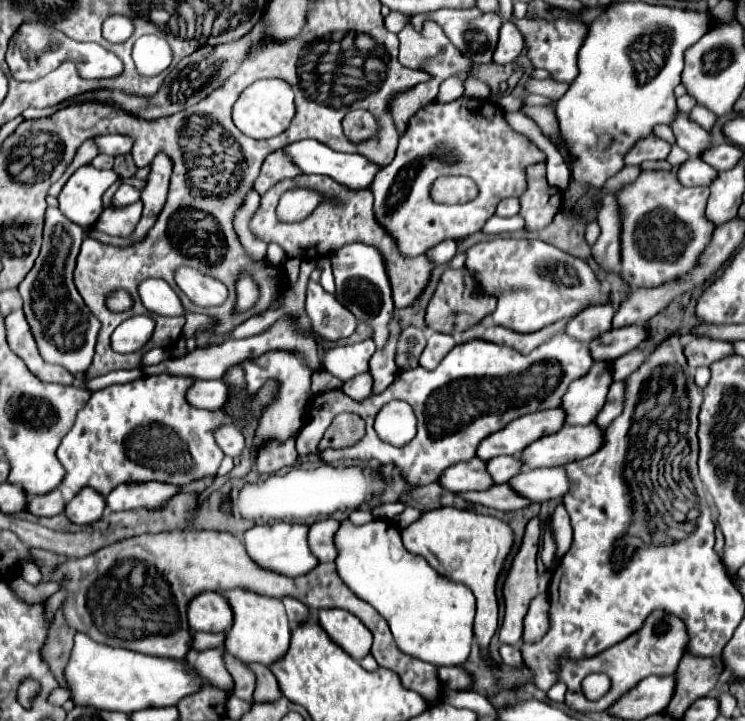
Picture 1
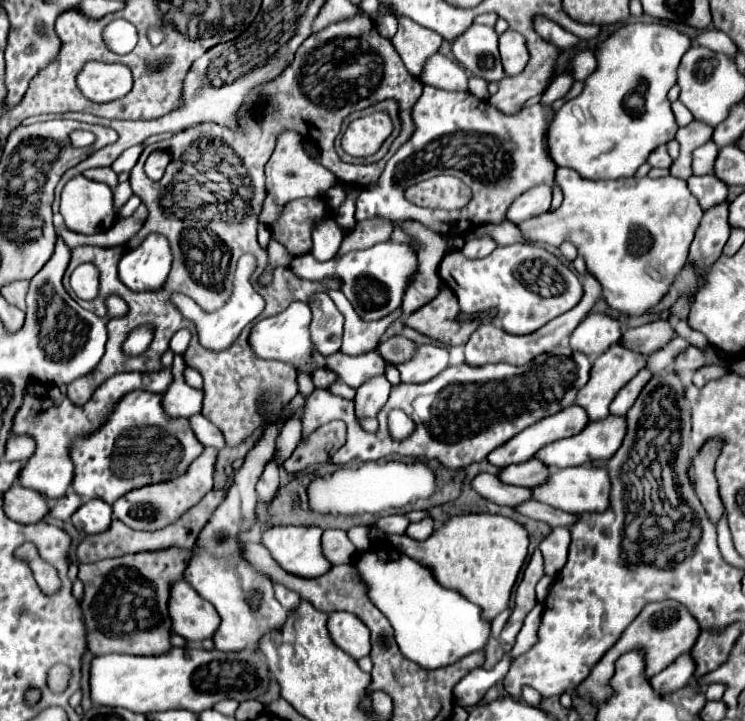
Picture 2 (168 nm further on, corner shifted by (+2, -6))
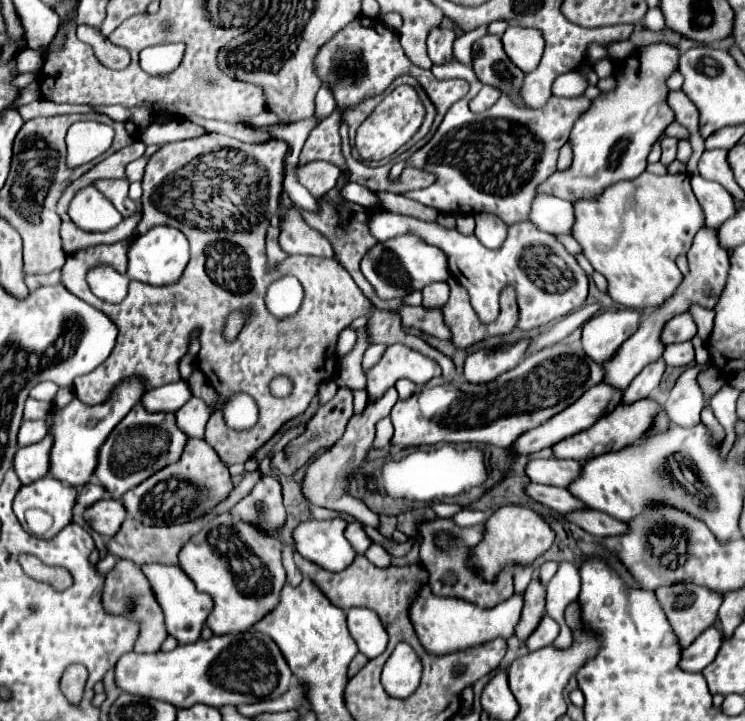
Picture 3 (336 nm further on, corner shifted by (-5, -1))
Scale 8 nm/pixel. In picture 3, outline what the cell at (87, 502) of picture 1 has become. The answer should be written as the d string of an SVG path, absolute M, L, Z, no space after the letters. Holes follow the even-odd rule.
M104 497L100 501L96 501L94 505L90 505L86 511L84 511L84 519L88 521L88 525L98 531L102 537L106 539L112 539L122 521L126 519L126 507L122 505L122 501L118 499L110 499L110 497Z

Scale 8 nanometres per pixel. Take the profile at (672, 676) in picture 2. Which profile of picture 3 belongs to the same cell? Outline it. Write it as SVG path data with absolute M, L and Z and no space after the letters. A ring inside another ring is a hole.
M710 625L710 629L702 631L696 637L696 641L682 651L680 667L684 671L690 671L690 673L702 671L706 665L710 665L716 659L718 651L722 647L722 641L724 641L724 637L722 637L720 627L718 625Z

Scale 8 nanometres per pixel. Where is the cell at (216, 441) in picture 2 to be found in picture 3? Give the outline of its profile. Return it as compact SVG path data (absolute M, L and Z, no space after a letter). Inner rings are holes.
M192 397L174 413L174 417L176 417L178 429L184 431L188 437L202 437L204 425L208 423L208 417L210 417L210 409L202 399Z

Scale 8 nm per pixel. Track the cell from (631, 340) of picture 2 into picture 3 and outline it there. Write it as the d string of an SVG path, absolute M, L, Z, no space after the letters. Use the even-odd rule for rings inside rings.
M682 313L676 319L672 319L662 333L662 341L668 343L682 343L682 341L690 341L696 335L696 323L692 319L690 313Z

